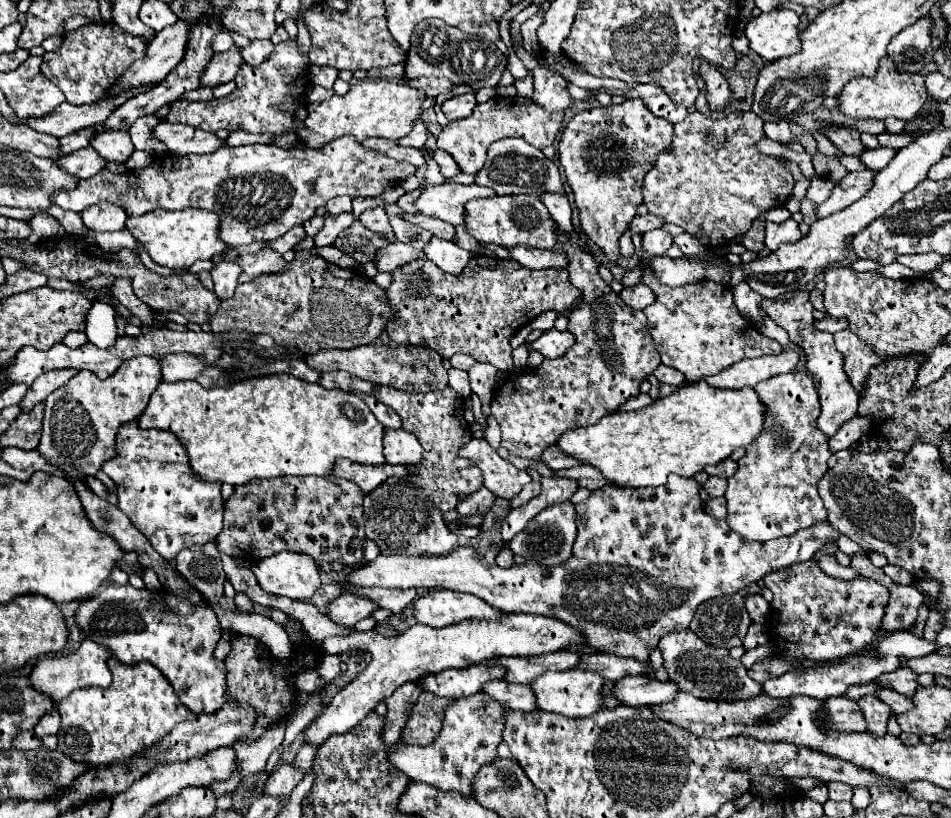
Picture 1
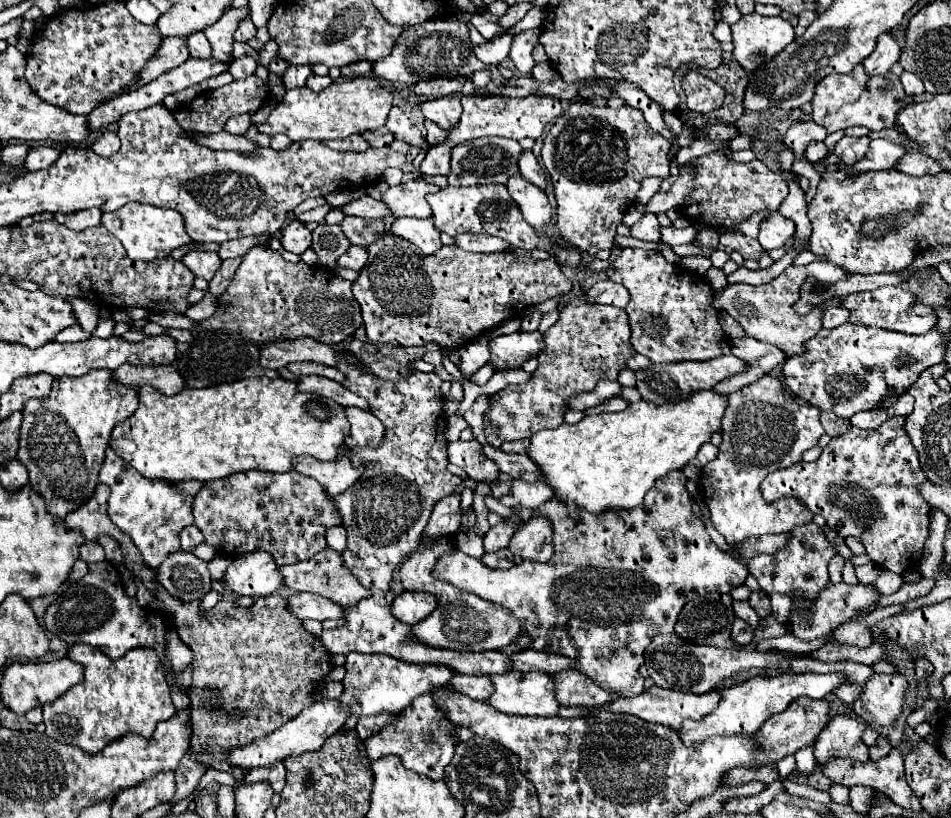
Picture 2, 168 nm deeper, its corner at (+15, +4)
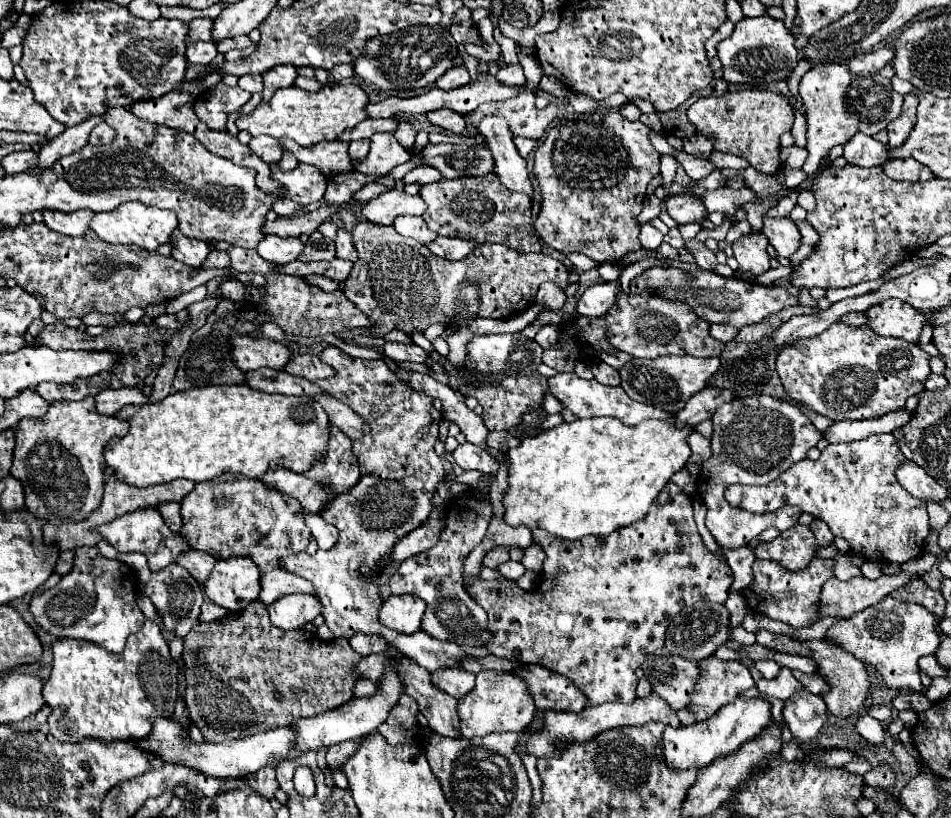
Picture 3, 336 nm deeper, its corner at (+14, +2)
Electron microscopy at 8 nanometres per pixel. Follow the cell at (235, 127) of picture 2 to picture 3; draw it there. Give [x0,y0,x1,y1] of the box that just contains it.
[264,65,296,101]

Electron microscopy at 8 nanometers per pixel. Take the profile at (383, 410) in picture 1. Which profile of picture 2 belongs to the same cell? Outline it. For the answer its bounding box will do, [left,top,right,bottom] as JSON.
[279,369,371,411]

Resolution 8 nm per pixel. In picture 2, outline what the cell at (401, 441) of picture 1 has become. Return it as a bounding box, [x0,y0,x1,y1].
[345,407,385,449]

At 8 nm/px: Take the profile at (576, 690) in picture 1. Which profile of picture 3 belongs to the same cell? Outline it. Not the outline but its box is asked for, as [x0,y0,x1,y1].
[458,671,536,739]

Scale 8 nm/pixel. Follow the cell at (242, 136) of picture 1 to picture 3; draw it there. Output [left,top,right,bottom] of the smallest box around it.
[280,139,352,177]

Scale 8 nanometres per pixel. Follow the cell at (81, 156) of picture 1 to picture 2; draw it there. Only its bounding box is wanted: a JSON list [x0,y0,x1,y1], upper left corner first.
[23,145,61,171]

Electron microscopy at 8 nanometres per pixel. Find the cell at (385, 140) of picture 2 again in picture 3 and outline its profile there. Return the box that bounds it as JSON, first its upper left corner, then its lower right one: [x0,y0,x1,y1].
[350,139,370,165]

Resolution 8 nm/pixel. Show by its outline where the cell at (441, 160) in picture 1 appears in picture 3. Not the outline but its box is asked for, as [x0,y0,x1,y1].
[338,119,398,143]

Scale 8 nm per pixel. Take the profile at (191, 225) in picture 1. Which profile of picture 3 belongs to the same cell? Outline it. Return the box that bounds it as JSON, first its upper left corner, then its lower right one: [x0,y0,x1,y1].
[90,201,178,251]

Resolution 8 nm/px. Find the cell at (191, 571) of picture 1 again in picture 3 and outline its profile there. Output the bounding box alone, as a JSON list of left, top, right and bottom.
[97,539,204,639]

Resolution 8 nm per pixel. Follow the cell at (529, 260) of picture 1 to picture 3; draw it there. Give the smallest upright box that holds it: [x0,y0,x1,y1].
[426,237,478,261]

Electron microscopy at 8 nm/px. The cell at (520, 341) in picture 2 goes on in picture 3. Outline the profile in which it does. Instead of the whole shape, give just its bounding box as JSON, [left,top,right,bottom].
[428,333,548,431]

